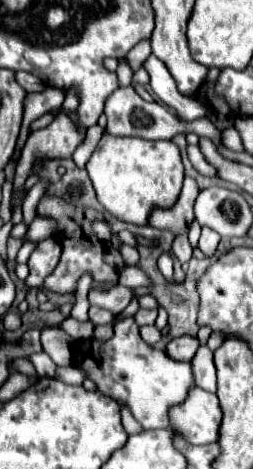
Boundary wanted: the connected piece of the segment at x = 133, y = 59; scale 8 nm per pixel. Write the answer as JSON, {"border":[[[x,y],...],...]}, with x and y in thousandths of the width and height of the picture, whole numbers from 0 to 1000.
{"border":[[[577,85],[569,94],[553,94],[545,102],[522,102],[514,107],[514,115],[490,124],[490,132],[538,154],[561,136],[569,136],[569,128],[593,119],[593,90]]]}

